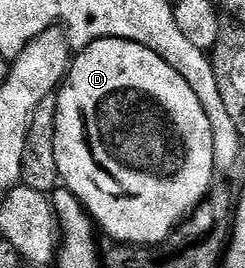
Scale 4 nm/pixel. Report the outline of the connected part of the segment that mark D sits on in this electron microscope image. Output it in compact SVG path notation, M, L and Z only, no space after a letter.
M100 39L81 50L82 54L75 56L70 62L70 72L66 80L57 90L58 110L56 111L56 167L61 184L69 189L80 202L83 209L90 214L91 221L99 230L102 229L111 237L111 242L124 245L141 245L143 247L158 247L172 236L174 230L197 209L205 200L215 184L216 166L212 151L212 123L208 123L208 115L204 115L204 107L200 107L200 99L196 99L196 91L179 73L156 51L148 51L140 43L132 43L128 39Z

